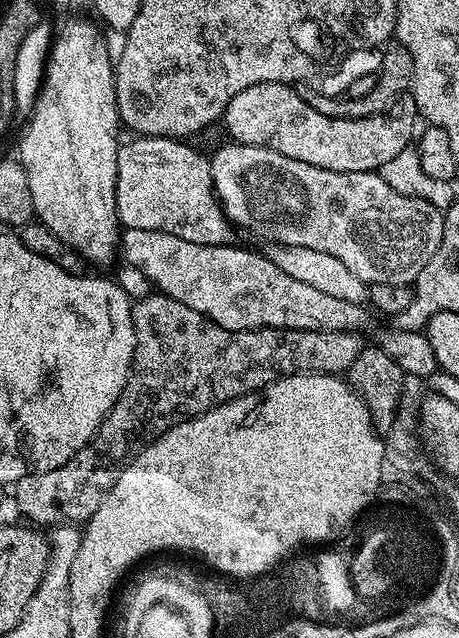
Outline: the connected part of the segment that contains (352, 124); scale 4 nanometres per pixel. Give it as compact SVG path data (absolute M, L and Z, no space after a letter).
M259 83L250 85L250 89L242 89L242 93L235 95L230 105L226 105L222 116L222 124L228 130L227 138L231 142L245 143L251 147L274 149L274 153L282 153L282 157L294 157L294 161L306 161L306 165L322 169L379 172L386 161L393 160L398 153L410 146L417 134L418 112L411 94L401 95L396 103L390 105L390 109L377 115L368 115L365 119L341 119L322 113L296 91L299 90L295 86L286 83Z

